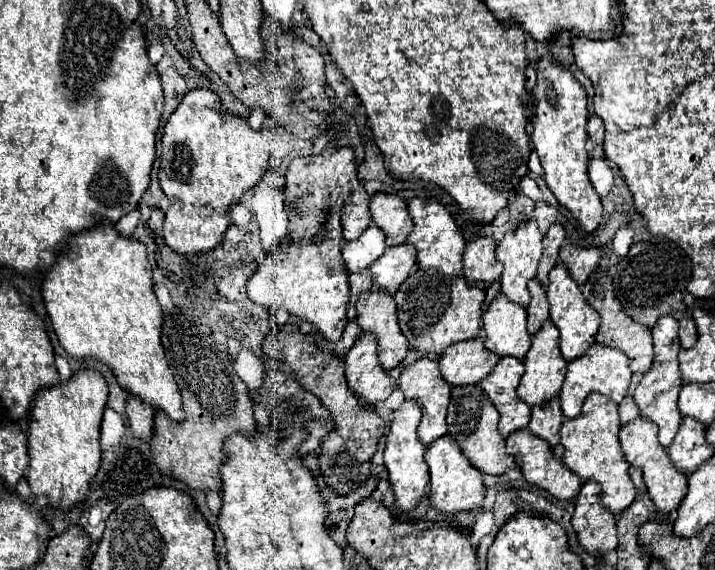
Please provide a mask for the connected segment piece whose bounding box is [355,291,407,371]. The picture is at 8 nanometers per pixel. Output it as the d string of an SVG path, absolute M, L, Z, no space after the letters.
M367 291L357 301L357 325L363 333L377 337L379 363L385 371L393 371L407 355L407 339L401 335L395 317L395 303L385 291Z

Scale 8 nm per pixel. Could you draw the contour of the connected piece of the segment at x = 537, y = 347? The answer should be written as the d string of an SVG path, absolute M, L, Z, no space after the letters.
M545 321L543 327L539 329L539 333L533 337L529 353L525 355L525 361L523 361L525 363L525 373L523 373L521 383L517 387L517 397L521 401L525 401L527 405L531 405L531 407L547 403L549 399L557 397L559 391L561 391L563 379L565 379L565 371L567 371L567 363L563 361L557 343L559 343L557 327L551 321Z

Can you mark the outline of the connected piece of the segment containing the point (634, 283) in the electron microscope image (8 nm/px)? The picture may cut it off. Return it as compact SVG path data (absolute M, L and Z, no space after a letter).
M669 239L657 241L641 241L633 243L627 257L617 263L617 273L613 277L615 297L621 301L625 313L639 325L653 329L657 319L663 315L671 315L679 321L679 341L681 349L693 347L697 341L697 327L693 317L683 301L681 289L687 287L691 279L691 261L689 257Z

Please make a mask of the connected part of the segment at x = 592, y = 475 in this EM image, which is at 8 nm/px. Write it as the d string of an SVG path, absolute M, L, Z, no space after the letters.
M591 393L585 403L579 419L565 419L559 431L561 445L565 447L563 463L569 471L573 471L581 481L597 481L601 485L601 503L613 511L621 513L627 509L635 499L635 487L629 477L629 465L625 463L619 447L617 433L621 429L617 405L605 399L599 393Z

